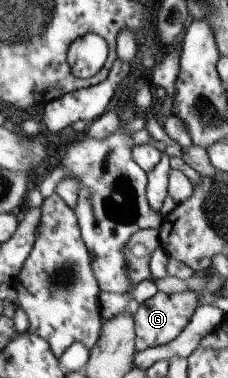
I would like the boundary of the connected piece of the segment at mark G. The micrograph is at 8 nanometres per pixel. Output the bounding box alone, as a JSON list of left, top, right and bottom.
[133,291,199,352]

